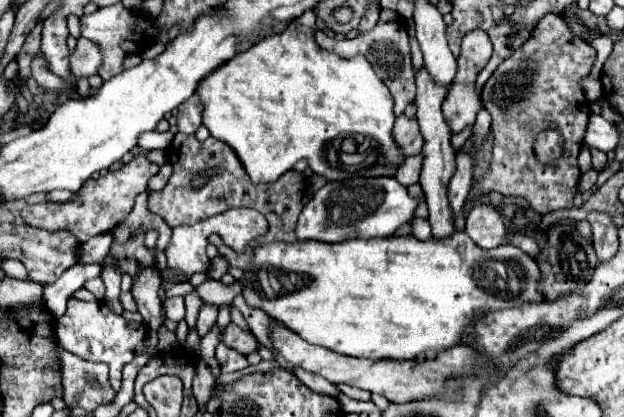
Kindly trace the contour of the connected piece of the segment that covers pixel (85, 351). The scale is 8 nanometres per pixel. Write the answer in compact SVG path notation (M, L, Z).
M74 297L68 299L68 309L56 323L58 323L56 337L58 337L60 347L78 355L84 361L107 364L110 383L118 391L125 365L130 363L144 349L144 338L146 336L144 323L126 321L121 315L111 311L102 301L86 303L86 301L78 301Z

